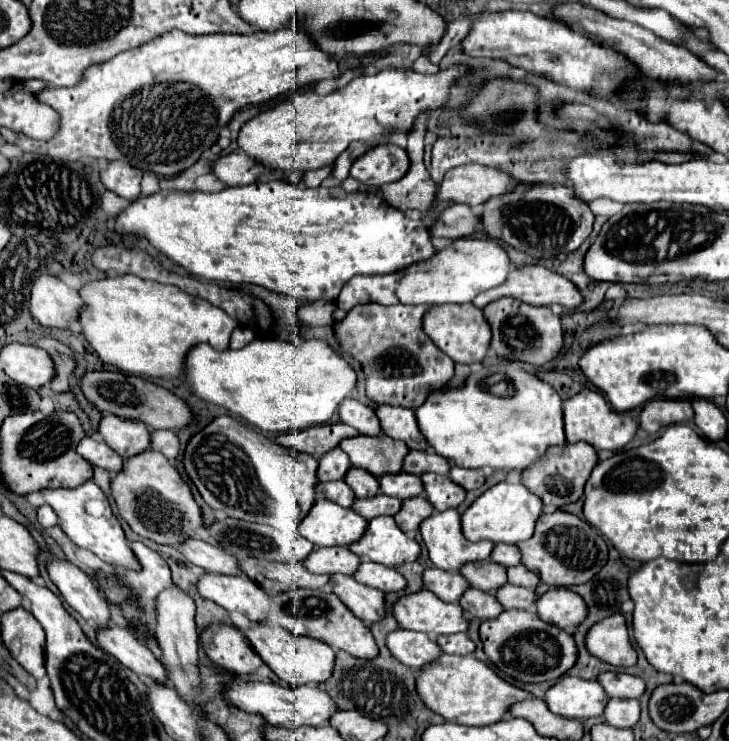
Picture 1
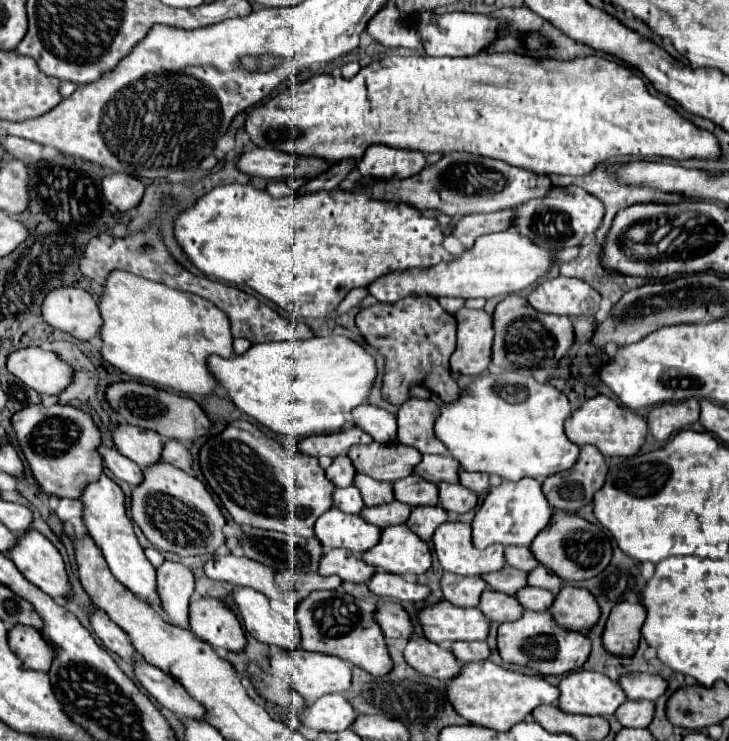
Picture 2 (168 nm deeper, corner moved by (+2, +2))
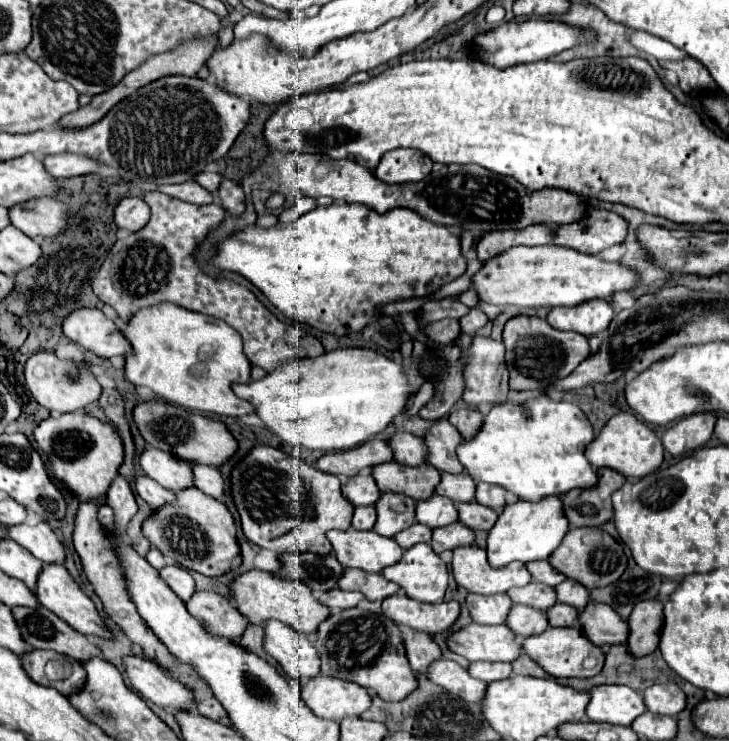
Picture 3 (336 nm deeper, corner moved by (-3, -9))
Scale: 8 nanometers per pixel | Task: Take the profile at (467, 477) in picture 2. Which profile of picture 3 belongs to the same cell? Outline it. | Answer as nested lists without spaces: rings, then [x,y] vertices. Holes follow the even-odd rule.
[[[478,482],[476,502],[484,504],[488,508],[494,508],[496,512],[502,512],[502,508],[506,506],[504,494],[506,494],[506,490],[502,486],[494,486],[494,484],[488,484],[488,482]]]

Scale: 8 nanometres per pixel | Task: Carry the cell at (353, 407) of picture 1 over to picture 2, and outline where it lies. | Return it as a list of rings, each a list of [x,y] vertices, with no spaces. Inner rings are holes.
[[[359,405],[351,413],[353,425],[363,429],[377,443],[395,443],[397,441],[397,419],[385,409],[375,405]]]

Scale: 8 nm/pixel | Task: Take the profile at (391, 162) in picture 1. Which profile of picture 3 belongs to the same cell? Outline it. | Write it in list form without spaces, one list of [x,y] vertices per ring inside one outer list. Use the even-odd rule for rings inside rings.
[[[406,148],[406,150],[392,150],[382,156],[374,174],[388,184],[404,184],[422,180],[432,172],[432,160],[426,158],[420,150]]]

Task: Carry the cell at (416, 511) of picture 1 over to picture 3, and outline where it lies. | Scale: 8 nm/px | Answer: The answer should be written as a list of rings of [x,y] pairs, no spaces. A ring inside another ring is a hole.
[[[462,522],[436,528],[430,542],[436,554],[442,554],[444,550],[454,550],[464,544],[474,544],[474,530],[466,528]]]

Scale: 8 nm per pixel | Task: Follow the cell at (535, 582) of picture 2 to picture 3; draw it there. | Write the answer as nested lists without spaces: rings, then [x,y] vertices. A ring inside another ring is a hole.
[[[564,580],[560,586],[556,586],[556,592],[558,592],[558,602],[576,606],[580,612],[590,602],[590,592],[576,580]]]

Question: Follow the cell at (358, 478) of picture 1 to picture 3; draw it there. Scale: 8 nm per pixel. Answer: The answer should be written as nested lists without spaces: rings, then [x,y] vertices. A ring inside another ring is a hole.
[[[394,492],[382,494],[382,498],[376,502],[378,522],[374,526],[374,532],[386,538],[392,538],[398,532],[410,528],[410,524],[416,524],[414,508],[416,508],[416,502],[410,500],[408,496],[400,496]]]

